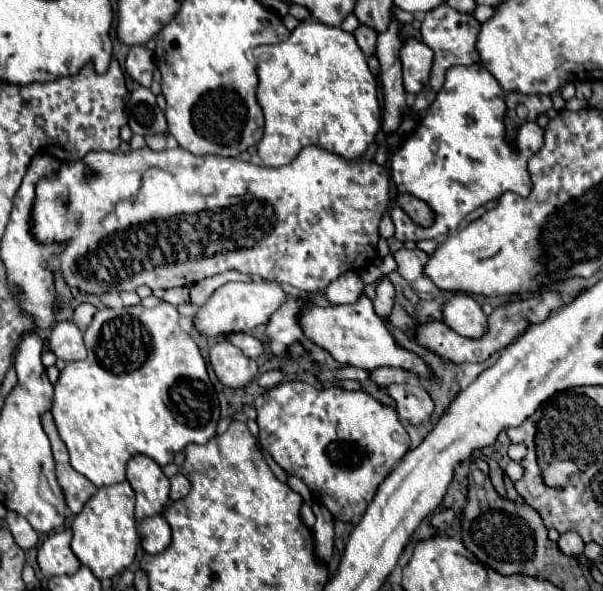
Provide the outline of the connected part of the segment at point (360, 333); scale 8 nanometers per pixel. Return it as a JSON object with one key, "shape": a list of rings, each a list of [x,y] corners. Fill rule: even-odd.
{"shape":[[[366,294],[354,306],[308,306],[300,310],[298,324],[304,338],[328,350],[332,358],[340,364],[364,370],[376,370],[378,366],[406,366],[406,370],[414,370],[414,374],[420,378],[428,378],[432,374],[424,360],[420,360],[414,352],[396,346],[396,340],[384,326],[382,318],[376,316],[372,300]]]}

